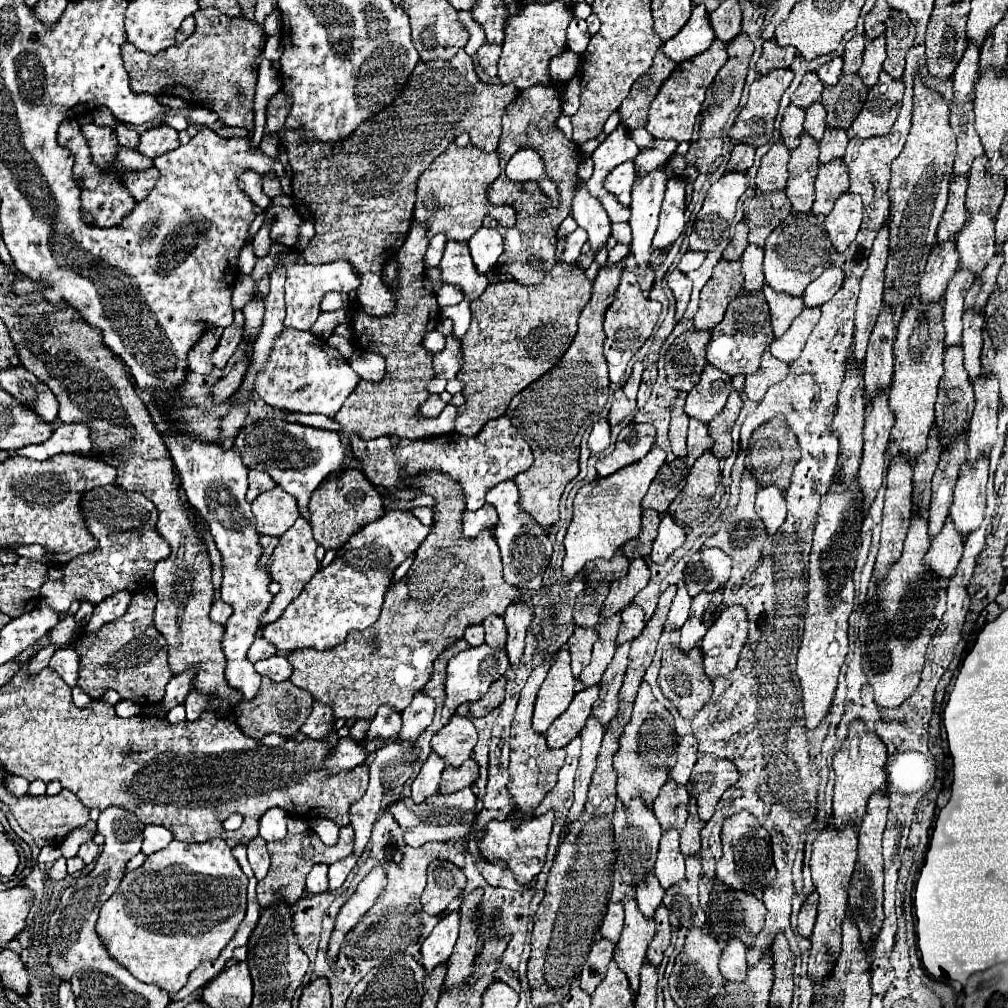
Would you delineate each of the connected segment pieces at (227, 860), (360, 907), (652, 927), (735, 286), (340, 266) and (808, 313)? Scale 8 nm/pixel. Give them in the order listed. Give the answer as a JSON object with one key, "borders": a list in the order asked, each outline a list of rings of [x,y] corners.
{"borders":[[[[210,839],[204,843],[172,841],[168,847],[148,855],[142,867],[124,875],[122,895],[114,893],[102,905],[96,929],[106,941],[110,957],[124,965],[138,981],[154,983],[174,995],[204,959],[216,959],[234,937],[246,915],[246,889],[248,877],[242,873],[224,839]]],[[[376,865],[360,881],[356,893],[344,903],[344,907],[338,913],[330,938],[330,945],[328,945],[328,963],[330,963],[330,967],[334,967],[334,963],[336,963],[336,955],[340,951],[340,945],[342,945],[346,934],[357,923],[360,923],[362,915],[366,915],[368,909],[372,909],[376,899],[382,895],[382,889],[384,889],[384,867]]],[[[624,897],[622,903],[624,903],[626,921],[620,941],[616,943],[614,961],[628,975],[630,987],[636,993],[640,983],[640,967],[646,959],[646,949],[656,933],[656,923],[654,919],[644,919],[644,915],[640,915],[634,897]]],[[[718,261],[712,279],[700,291],[700,309],[694,315],[696,329],[714,329],[726,313],[728,303],[742,289],[740,261]]],[[[272,245],[268,257],[258,259],[254,271],[252,271],[252,279],[260,281],[264,275],[270,275],[276,267],[276,259],[280,257],[284,259],[286,265],[286,318],[285,327],[292,327],[294,329],[308,329],[320,315],[320,299],[324,297],[324,293],[328,291],[340,291],[340,293],[350,293],[356,291],[360,285],[360,277],[356,273],[356,269],[346,261],[346,259],[338,259],[326,265],[308,265],[302,257],[302,253],[292,251],[284,245]]],[[[818,307],[804,309],[800,313],[800,317],[794,319],[794,323],[790,325],[790,329],[782,337],[778,337],[778,339],[774,339],[770,343],[770,353],[776,359],[784,361],[784,363],[796,361],[800,357],[800,351],[806,345],[806,339],[810,337],[812,329],[816,327],[818,319],[820,319],[820,309]]]]}

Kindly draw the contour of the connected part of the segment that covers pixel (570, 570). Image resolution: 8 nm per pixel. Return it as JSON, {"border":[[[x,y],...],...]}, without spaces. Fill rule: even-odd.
{"border":[[[654,445],[646,457],[640,461],[608,475],[602,479],[594,479],[592,483],[586,483],[578,495],[574,497],[574,517],[568,527],[568,533],[564,537],[566,557],[562,571],[568,579],[574,579],[574,575],[592,559],[612,559],[614,551],[622,547],[626,541],[634,539],[640,533],[640,515],[642,515],[642,497],[646,495],[650,483],[654,481],[658,469],[662,467],[666,459],[666,451],[658,445]]]}

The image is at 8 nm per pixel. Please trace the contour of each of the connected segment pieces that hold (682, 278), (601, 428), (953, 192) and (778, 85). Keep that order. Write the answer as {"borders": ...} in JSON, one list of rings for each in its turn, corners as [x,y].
{"borders":[[[[672,271],[668,275],[668,287],[672,289],[674,297],[676,297],[676,321],[682,319],[688,299],[690,299],[690,291],[692,291],[692,281],[682,273],[682,271]]],[[[598,419],[594,423],[588,445],[590,445],[592,455],[600,455],[610,447],[610,423],[608,423],[608,419]]],[[[952,177],[950,183],[950,197],[948,197],[948,205],[944,211],[944,221],[940,221],[938,227],[938,243],[948,241],[952,235],[956,235],[962,227],[964,221],[968,219],[968,211],[964,205],[964,195],[966,195],[966,187],[968,187],[968,177]]],[[[774,69],[768,75],[758,77],[752,85],[750,85],[750,97],[748,103],[742,107],[742,111],[738,113],[732,129],[728,131],[730,139],[736,139],[738,143],[748,143],[752,147],[760,147],[764,143],[768,143],[772,139],[772,131],[774,131],[774,119],[778,113],[778,105],[780,99],[784,95],[784,91],[788,89],[788,85],[792,83],[794,73],[790,69]]]]}

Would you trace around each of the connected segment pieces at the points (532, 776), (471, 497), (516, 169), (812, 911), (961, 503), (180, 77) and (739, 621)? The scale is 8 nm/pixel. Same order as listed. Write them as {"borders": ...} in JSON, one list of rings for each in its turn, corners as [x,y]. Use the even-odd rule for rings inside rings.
{"borders":[[[[552,655],[532,671],[530,679],[526,681],[526,687],[522,689],[520,693],[520,701],[518,701],[518,707],[516,707],[516,717],[514,717],[514,723],[512,723],[512,737],[510,737],[510,781],[508,781],[508,791],[512,795],[512,801],[516,805],[516,811],[520,811],[522,819],[532,819],[534,815],[534,809],[542,803],[542,799],[548,795],[548,791],[552,791],[552,787],[556,785],[556,779],[558,779],[558,771],[560,767],[564,765],[564,757],[566,757],[566,751],[564,749],[556,749],[556,751],[550,751],[548,745],[546,745],[546,737],[536,733],[532,727],[530,727],[530,721],[532,721],[532,709],[534,709],[534,699],[536,699],[536,693],[542,685],[542,681],[546,679],[546,673],[550,669],[550,663],[552,663]]],[[[506,415],[488,421],[482,431],[474,437],[464,437],[458,433],[438,435],[438,437],[426,437],[418,441],[400,439],[398,447],[392,447],[388,437],[378,439],[360,439],[356,433],[350,437],[352,449],[362,455],[362,467],[368,481],[372,481],[376,487],[398,487],[402,471],[406,471],[410,477],[418,475],[426,469],[440,469],[454,477],[466,491],[466,505],[468,511],[478,511],[486,501],[486,493],[496,487],[502,481],[514,479],[518,473],[526,471],[534,463],[532,449],[522,439],[522,435],[516,431],[516,427],[510,423]]],[[[524,147],[514,153],[506,167],[506,175],[510,181],[536,181],[544,195],[552,201],[552,207],[558,207],[560,195],[556,183],[546,175],[542,155],[530,147]]],[[[810,893],[808,899],[802,905],[802,911],[798,915],[798,931],[802,937],[812,935],[812,927],[816,923],[816,909],[818,909],[818,893]]],[[[982,455],[976,461],[976,467],[968,467],[968,461],[964,463],[964,467],[960,467],[960,477],[958,477],[958,483],[954,489],[954,501],[950,507],[950,517],[954,519],[954,525],[962,535],[968,535],[976,527],[980,527],[980,523],[984,519],[986,483],[988,483],[988,457],[986,455]]],[[[200,9],[194,13],[196,31],[180,45],[170,47],[164,55],[148,55],[132,47],[130,43],[122,45],[124,67],[130,75],[130,87],[134,93],[158,93],[158,95],[176,95],[182,97],[190,105],[212,109],[220,115],[220,121],[228,127],[244,127],[248,131],[254,129],[254,87],[256,73],[252,71],[254,59],[260,55],[262,43],[262,27],[248,19],[230,19],[218,9]]],[[[730,605],[702,639],[704,669],[710,679],[730,673],[748,641],[748,617],[742,605]]]]}

